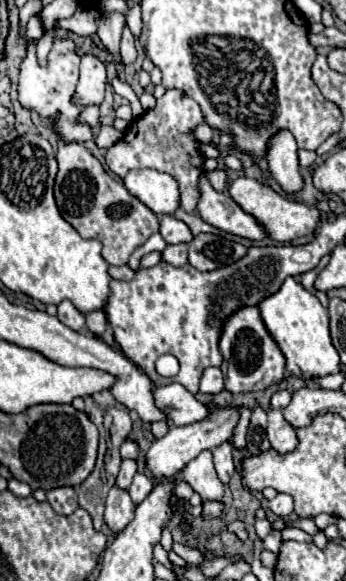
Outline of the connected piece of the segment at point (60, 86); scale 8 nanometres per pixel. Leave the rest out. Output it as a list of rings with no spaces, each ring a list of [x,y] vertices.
[[[70,38],[54,42],[54,46],[50,50],[50,56],[48,56],[48,68],[40,68],[38,60],[36,60],[36,48],[30,46],[28,52],[26,52],[26,56],[24,56],[22,68],[20,68],[18,98],[20,98],[20,102],[22,102],[24,108],[38,110],[44,118],[48,118],[50,124],[54,122],[54,114],[60,112],[60,120],[54,126],[54,130],[58,130],[64,140],[84,142],[84,140],[92,140],[94,136],[92,136],[90,126],[74,122],[74,118],[80,114],[80,108],[76,104],[72,104],[72,100],[70,100],[72,94],[74,94],[76,82],[78,82],[78,64],[80,64],[80,58],[74,52],[74,48],[76,46],[74,46],[74,42]]]

